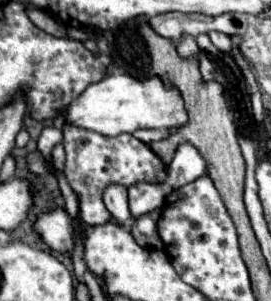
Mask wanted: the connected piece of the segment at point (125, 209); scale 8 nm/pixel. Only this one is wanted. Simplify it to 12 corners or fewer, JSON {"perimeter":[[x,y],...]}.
{"perimeter":[[109,185],[103,201],[119,223],[133,221],[125,187]]}

